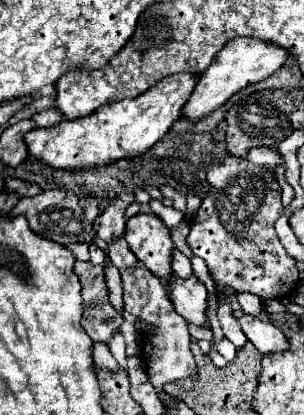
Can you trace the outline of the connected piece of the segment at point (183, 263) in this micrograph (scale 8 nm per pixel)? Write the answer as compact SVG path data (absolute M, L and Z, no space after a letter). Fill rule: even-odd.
M179 250L173 252L173 270L175 270L175 274L181 276L181 278L189 278L189 276L193 276L191 260L189 260L185 254L181 254Z

